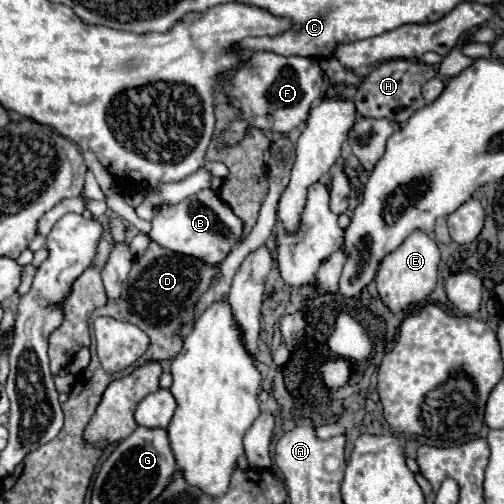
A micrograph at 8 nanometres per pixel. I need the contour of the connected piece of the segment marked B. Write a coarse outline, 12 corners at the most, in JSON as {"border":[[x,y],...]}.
{"border":[[202,189],[158,205],[148,235],[176,253],[222,263],[242,221]]}

